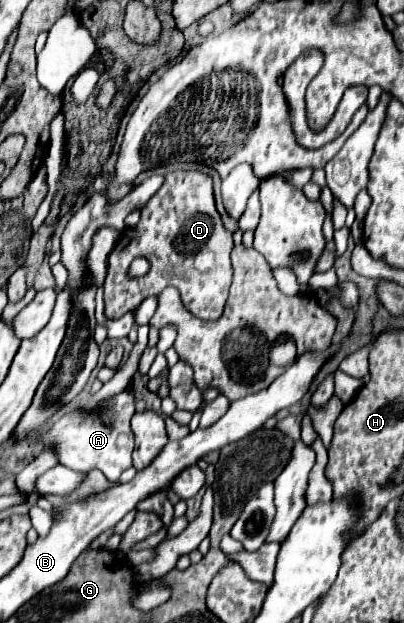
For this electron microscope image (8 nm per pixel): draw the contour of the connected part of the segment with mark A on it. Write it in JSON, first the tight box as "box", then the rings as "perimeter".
{"box":[41,391,135,481],"perimeter":[[[123,391],[105,403],[103,411],[93,415],[83,415],[79,411],[65,415],[61,421],[57,421],[49,431],[41,433],[41,441],[45,445],[53,445],[59,463],[67,465],[75,471],[91,471],[99,469],[109,481],[117,481],[119,475],[131,467],[131,453],[135,449],[135,435],[131,431],[131,417],[135,413],[135,403],[131,399],[129,391]]]}

